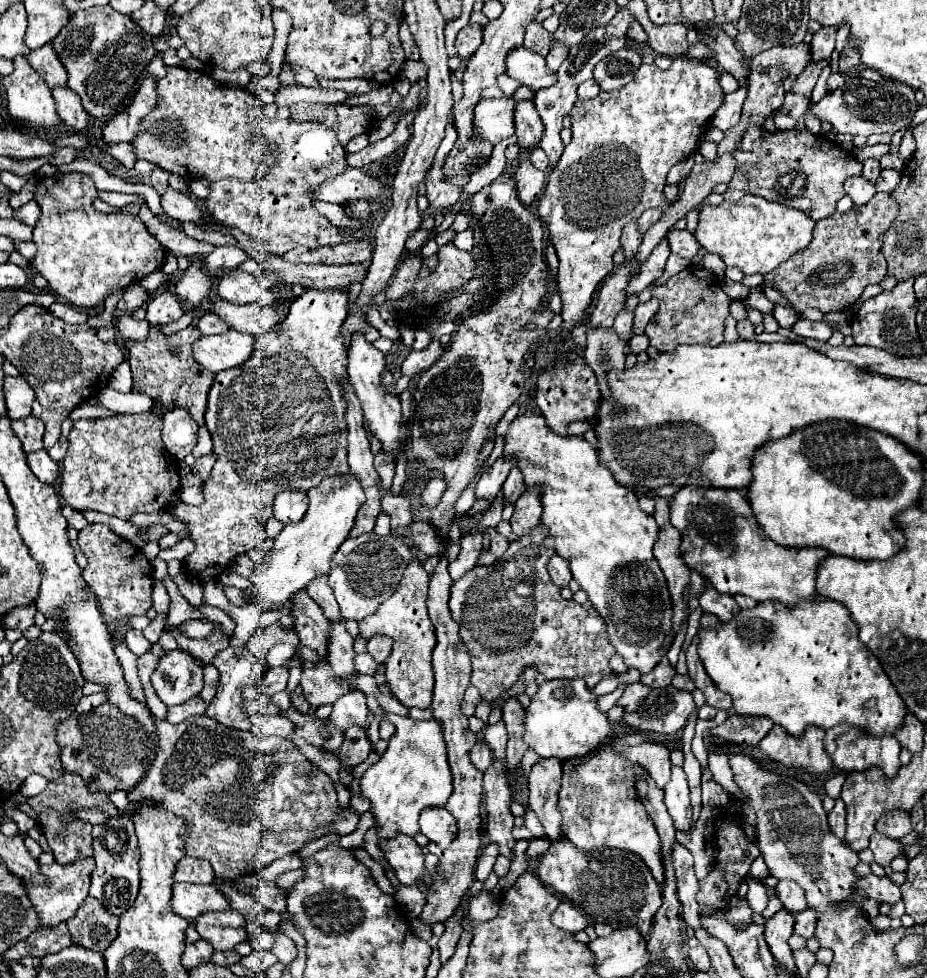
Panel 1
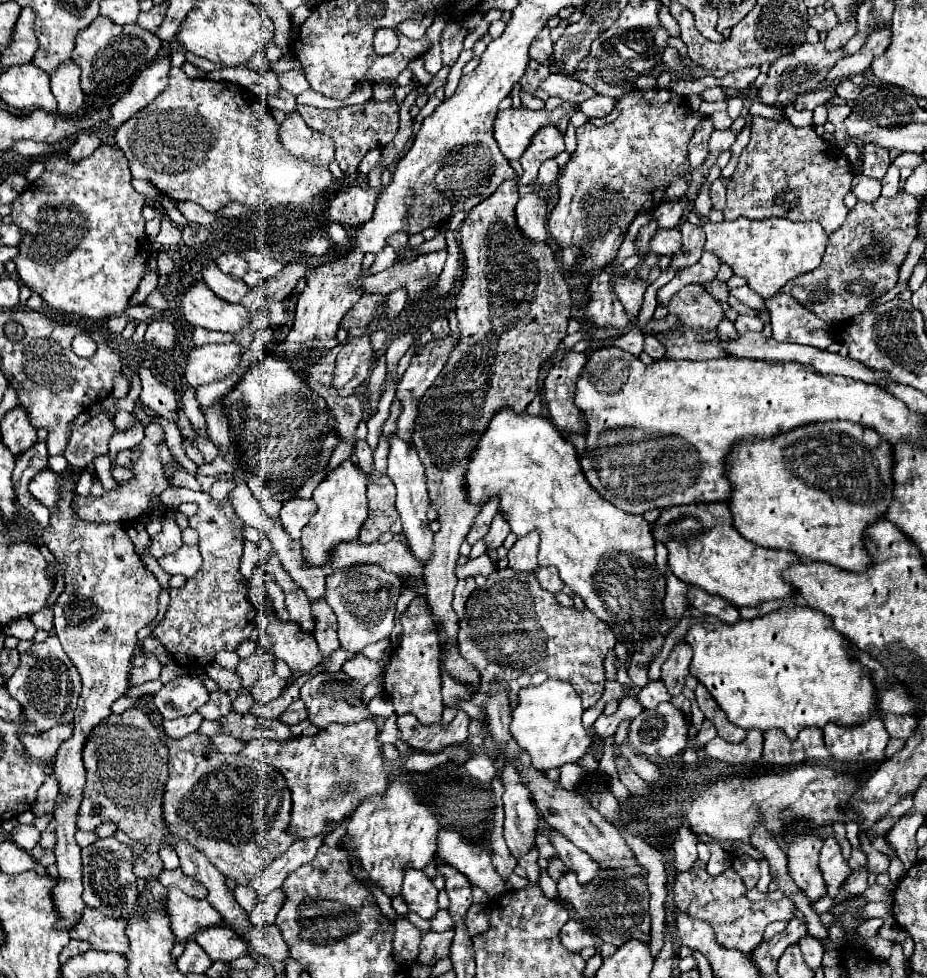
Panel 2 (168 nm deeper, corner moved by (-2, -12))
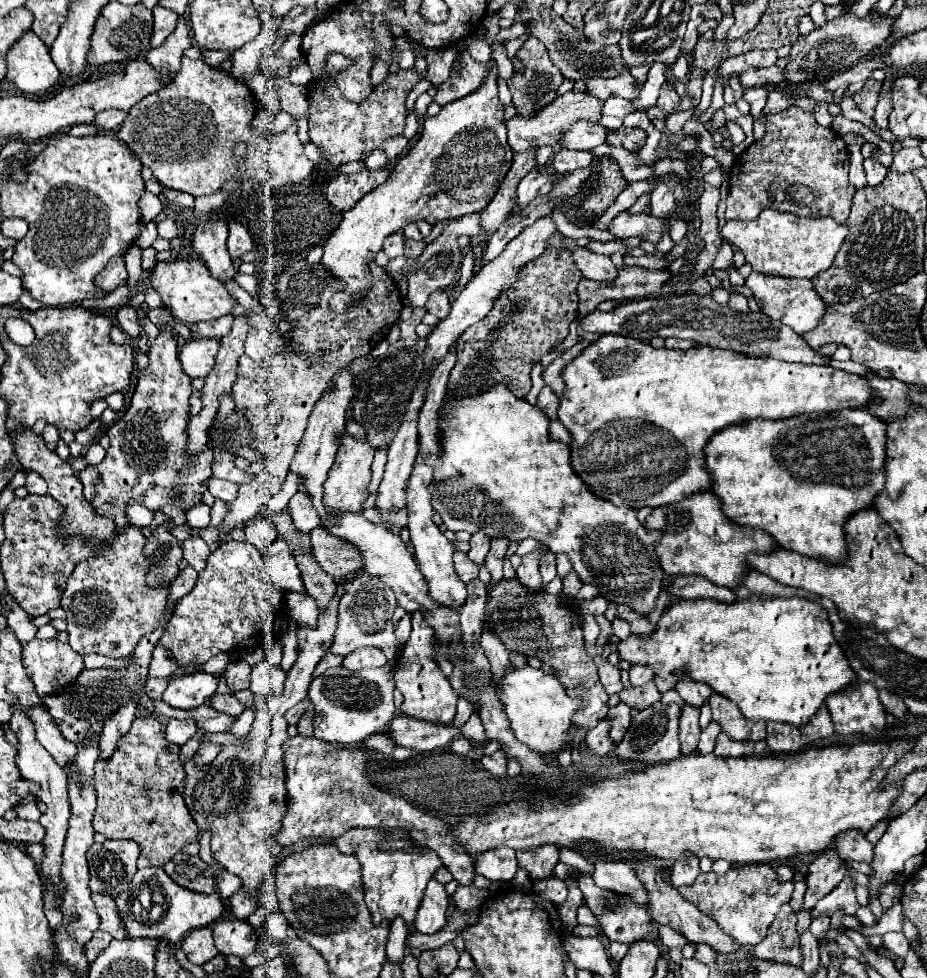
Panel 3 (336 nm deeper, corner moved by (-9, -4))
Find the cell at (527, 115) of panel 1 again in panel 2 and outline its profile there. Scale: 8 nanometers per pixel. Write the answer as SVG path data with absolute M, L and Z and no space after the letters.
M543 125L537 135L533 135L527 151L521 155L521 165L523 165L523 177L519 179L521 185L531 185L537 179L537 171L539 165L549 159L559 155L561 151L565 151L565 143L563 143L563 135L557 131L555 125Z

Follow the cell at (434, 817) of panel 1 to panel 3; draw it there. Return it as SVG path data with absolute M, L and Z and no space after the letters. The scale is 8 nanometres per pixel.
M498 847L496 851L486 851L484 855L480 855L480 859L474 861L474 869L476 873L484 875L490 881L512 881L516 871L518 871L518 863L516 863L516 853L510 847Z

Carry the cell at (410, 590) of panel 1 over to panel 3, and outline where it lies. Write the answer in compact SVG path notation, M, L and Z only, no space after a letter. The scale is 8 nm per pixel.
M418 611L412 613L412 633L402 649L402 657L400 657L396 671L394 671L396 689L404 695L404 703L400 707L400 713L410 715L414 719L432 721L438 725L450 725L456 715L458 695L452 689L452 685L448 683L448 679L444 677L444 673L440 671L440 667L432 659L434 657L434 651L430 645L432 635L434 635L434 631L424 623L424 617Z

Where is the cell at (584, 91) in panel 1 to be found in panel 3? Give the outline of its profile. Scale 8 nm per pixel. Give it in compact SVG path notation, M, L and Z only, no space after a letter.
M616 97L606 99L604 107L602 107L604 115L614 115L614 117L620 117L620 119L624 119L628 113L634 113L634 111L636 111L636 107L630 101L616 99Z

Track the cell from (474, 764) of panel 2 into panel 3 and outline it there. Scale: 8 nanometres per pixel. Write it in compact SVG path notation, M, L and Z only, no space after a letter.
M496 751L494 755L484 755L482 757L482 765L492 775L504 775L506 773L506 765L508 765L508 757L506 757L504 751Z

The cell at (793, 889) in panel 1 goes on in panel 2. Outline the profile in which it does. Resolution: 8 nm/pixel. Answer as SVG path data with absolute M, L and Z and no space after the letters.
M731 867L717 877L711 877L705 869L679 873L673 883L675 907L679 911L683 911L685 915L693 919L707 921L715 931L717 943L721 943L723 947L729 947L741 953L751 953L761 943L761 933L765 931L769 923L789 921L795 917L795 903L789 897L783 897L775 903L769 903L769 901L751 903L747 901L745 891L747 887L741 883L741 877Z

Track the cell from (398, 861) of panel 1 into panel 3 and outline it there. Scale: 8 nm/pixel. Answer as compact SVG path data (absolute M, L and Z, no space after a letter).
M432 879L426 887L420 911L416 915L416 931L418 933L438 933L446 925L446 909L448 909L448 897L444 891L444 885L436 883Z

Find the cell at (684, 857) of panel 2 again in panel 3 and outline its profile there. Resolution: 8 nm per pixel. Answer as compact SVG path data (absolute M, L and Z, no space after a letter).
M686 859L686 861L674 863L672 873L670 873L670 885L676 889L682 885L690 885L698 877L698 873L700 873L698 859Z

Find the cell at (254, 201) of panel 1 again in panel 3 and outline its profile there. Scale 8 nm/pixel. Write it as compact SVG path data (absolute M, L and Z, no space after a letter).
M278 79L274 83L274 89L280 99L280 107L290 113L294 119L304 117L308 111L308 101L306 101L306 87L294 85L288 79Z

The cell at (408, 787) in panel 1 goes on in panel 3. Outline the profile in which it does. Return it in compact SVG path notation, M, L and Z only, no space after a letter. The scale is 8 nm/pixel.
M348 831L346 835L338 837L332 841L332 845L336 845L342 853L352 853L360 859L360 865L362 865L362 883L364 883L364 901L372 913L372 921L374 923L382 923L382 921L392 921L394 917L402 917L404 923L410 927L416 919L416 911L420 907L420 901L424 897L424 889L428 885L428 881L432 879L434 871L442 867L442 861L440 857L432 851L432 849L420 849L420 847L414 847L414 851L380 851L378 849L378 843L384 839L384 835L388 837L396 837L396 839L408 839L410 841L410 835L404 833L404 831Z

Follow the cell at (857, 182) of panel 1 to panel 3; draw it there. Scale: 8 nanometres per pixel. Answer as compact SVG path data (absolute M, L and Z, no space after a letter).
M864 159L864 173L866 173L868 185L874 187L874 185L878 185L884 179L888 169L880 161L876 161L876 159Z

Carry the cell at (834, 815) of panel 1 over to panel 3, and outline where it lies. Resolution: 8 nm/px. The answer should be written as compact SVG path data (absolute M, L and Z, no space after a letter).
M828 849L822 855L818 855L808 865L808 877L806 877L806 893L804 893L804 905L796 911L798 917L798 933L802 935L812 921L812 909L818 899L828 895L844 877L846 877L846 865L836 855L836 849Z

